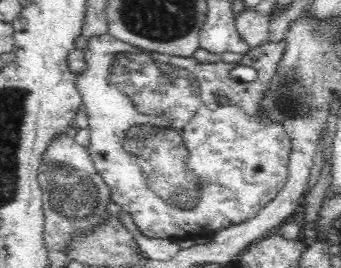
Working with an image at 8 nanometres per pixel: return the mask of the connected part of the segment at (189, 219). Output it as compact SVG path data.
M110 33L88 39L87 47L82 51L86 69L76 73L76 83L78 90L80 90L82 103L86 105L84 112L89 122L90 141L87 149L97 169L98 176L105 181L110 189L111 199L122 208L123 213L128 213L131 223L137 226L137 229L142 232L141 235L149 239L166 239L171 242L194 240L194 237L210 237L212 239L219 232L259 215L263 207L268 206L268 203L273 201L285 187L293 145L290 144L290 138L285 129L279 123L268 121L265 117L265 111L261 111L258 107L259 101L263 98L265 87L274 75L275 65L283 55L284 46L285 40L280 42L266 41L246 52L241 63L248 65L248 67L254 67L257 71L257 79L252 82L240 82L234 80L230 75L230 70L240 64L238 62L226 63L218 60L203 63L194 57L158 54L124 43Z

